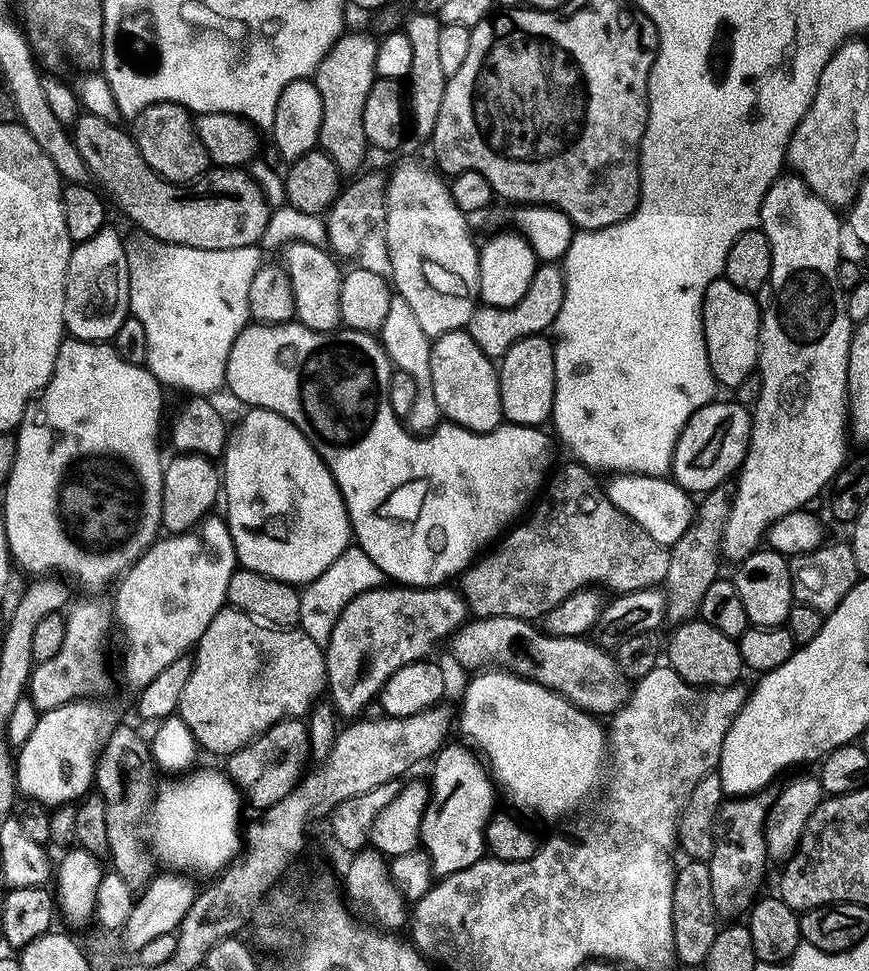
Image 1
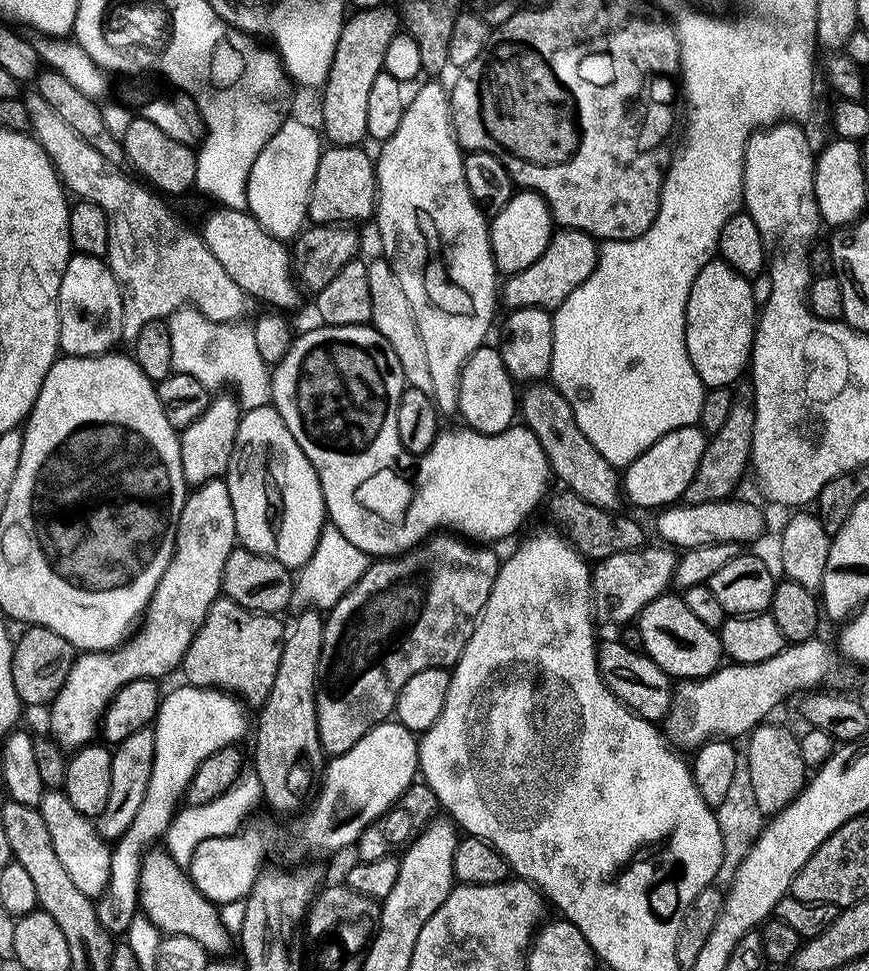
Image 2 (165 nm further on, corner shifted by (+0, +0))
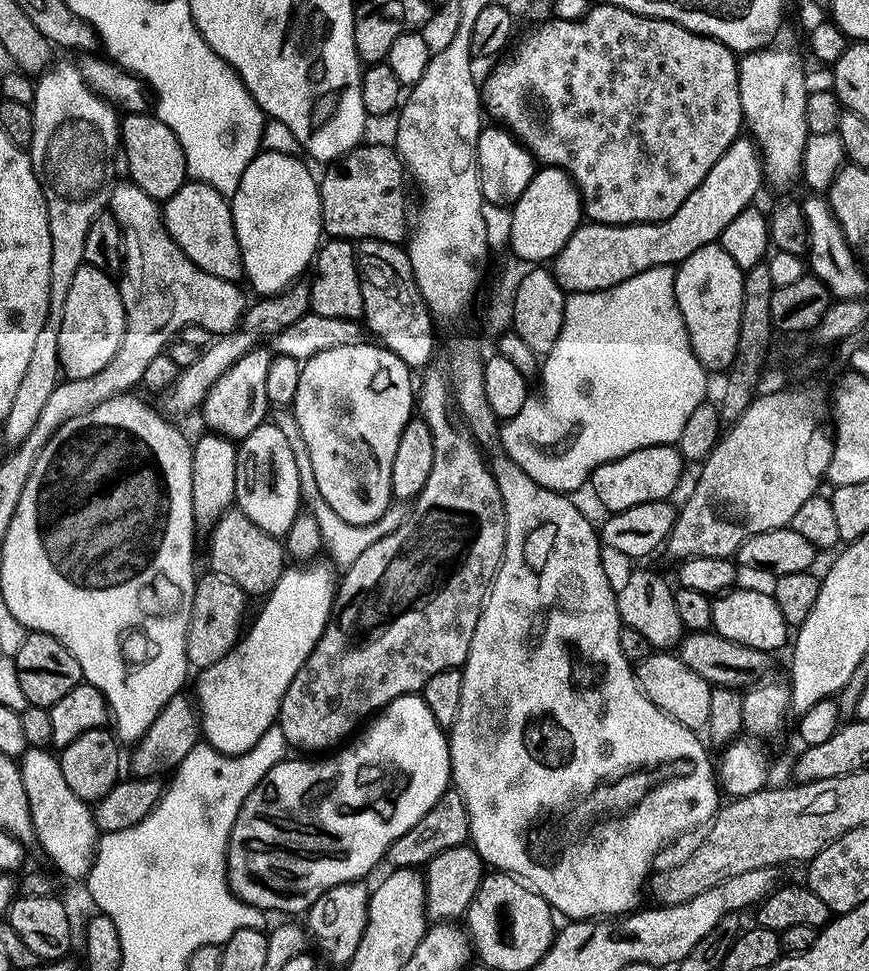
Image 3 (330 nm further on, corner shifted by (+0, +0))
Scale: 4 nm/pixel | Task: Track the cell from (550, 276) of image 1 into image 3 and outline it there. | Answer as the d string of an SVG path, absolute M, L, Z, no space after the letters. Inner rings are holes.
M739 136L671 218L660 223L604 224L592 221L581 223L566 242L566 246L552 261L553 276L565 293L576 295L613 288L622 281L645 272L646 269L679 265L702 246L719 241L722 230L730 224L731 219L736 218L755 201L753 199L763 184L763 157L759 145L751 137Z

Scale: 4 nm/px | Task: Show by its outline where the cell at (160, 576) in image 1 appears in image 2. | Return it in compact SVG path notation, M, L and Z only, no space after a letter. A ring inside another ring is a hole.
M220 480L207 481L196 492L187 493L184 505L180 511L180 518L174 529L174 551L168 560L166 570L150 598L148 607L144 609L144 615L139 621L134 634L129 635L127 641L118 648L107 652L84 652L77 655L72 662L72 669L62 686L62 690L56 695L50 705L52 713L48 716L48 724L52 727L51 739L64 750L75 750L84 747L97 735L102 724L102 717L108 703L115 698L116 692L122 690L135 680L151 680L161 678L167 672L172 672L181 667L184 655L190 646L196 632L205 622L205 616L210 606L219 599L223 589L224 571L227 568L236 546L235 522L231 515L224 513L227 509L227 488Z

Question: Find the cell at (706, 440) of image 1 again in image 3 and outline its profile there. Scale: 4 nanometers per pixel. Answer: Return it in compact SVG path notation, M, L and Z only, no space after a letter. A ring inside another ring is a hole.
M659 444L642 450L634 450L617 460L599 464L590 477L590 489L600 499L600 504L609 513L629 510L640 503L655 500L667 501L680 484L686 461L673 445Z

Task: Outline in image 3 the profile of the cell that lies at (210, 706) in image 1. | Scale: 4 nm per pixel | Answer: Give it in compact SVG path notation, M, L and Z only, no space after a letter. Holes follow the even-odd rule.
M215 570L201 575L196 581L196 593L192 603L192 617L186 638L188 663L193 669L201 670L218 662L223 655L236 645L242 636L240 623L244 620L244 592L226 574Z

